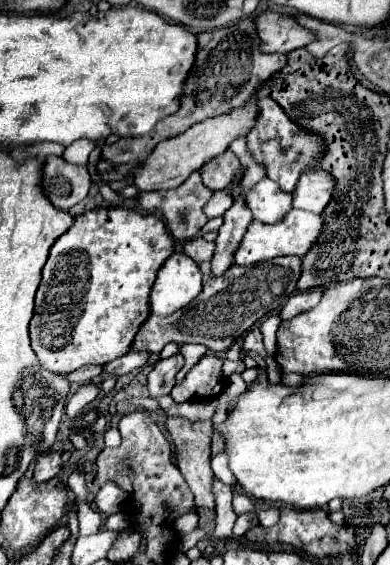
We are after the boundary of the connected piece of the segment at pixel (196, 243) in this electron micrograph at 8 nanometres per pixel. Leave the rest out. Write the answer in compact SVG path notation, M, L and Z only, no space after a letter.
M196 236L196 238L188 240L188 242L184 242L184 254L190 256L196 264L210 262L214 248L216 248L216 244L214 242L206 242L202 236Z

